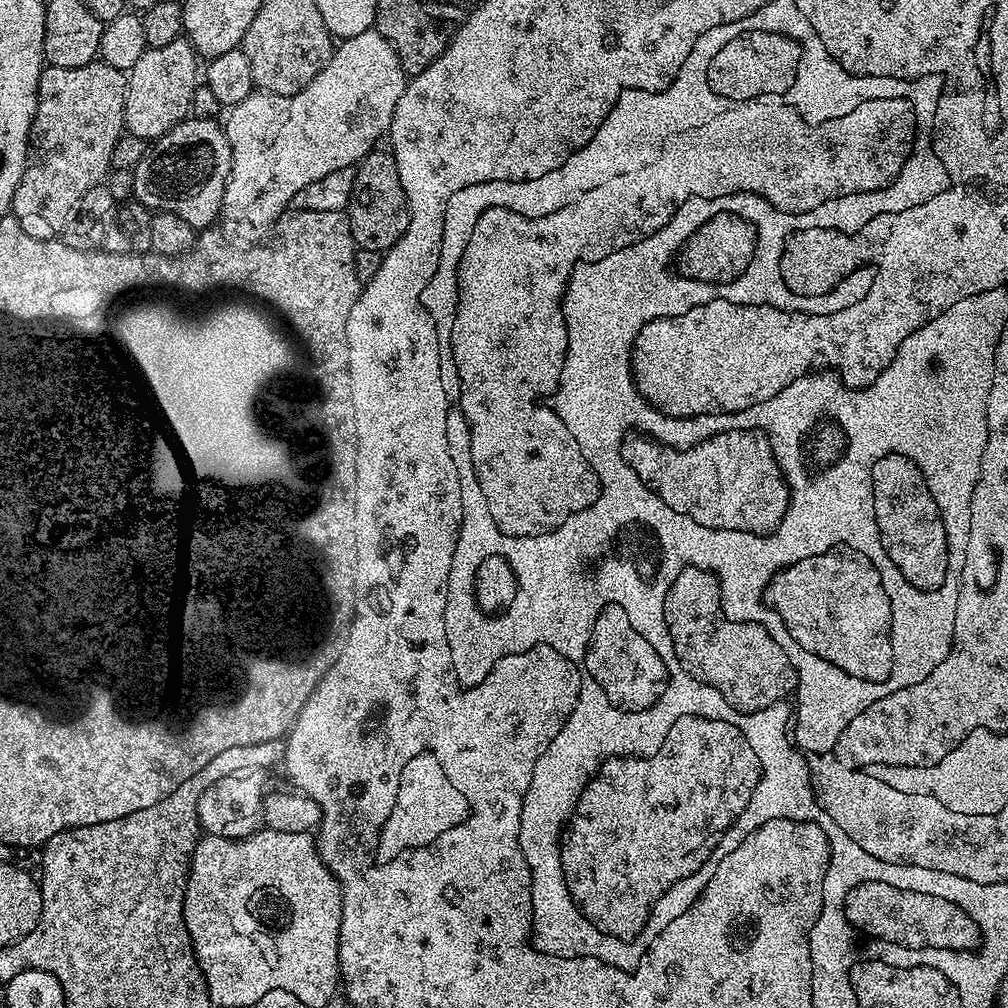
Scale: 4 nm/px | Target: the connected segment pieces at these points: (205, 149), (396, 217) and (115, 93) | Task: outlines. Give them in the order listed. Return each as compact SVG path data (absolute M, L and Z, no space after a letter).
M185 118L179 124L175 124L166 135L161 136L158 140L151 141L150 147L145 151L144 157L137 162L134 169L134 198L139 204L145 204L149 210L156 212L173 212L178 214L178 218L190 222L190 226L197 230L207 229L216 220L216 215L221 215L224 206L224 191L226 190L226 182L228 176L232 173L232 151L230 150L230 142L228 136L224 133L223 127L215 119L198 120L195 118Z
M373 150L355 165L352 197L346 209L350 222L352 237L357 249L383 254L393 248L406 234L408 225L408 203L402 190L402 182L398 178L398 166L394 162L391 151Z
M99 58L86 66L48 66L40 73L38 106L28 135L28 162L10 209L26 234L51 240L63 233L74 202L107 177L114 146L125 131L127 89L127 75Z

